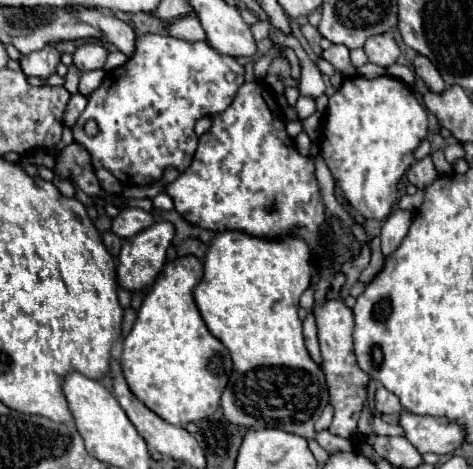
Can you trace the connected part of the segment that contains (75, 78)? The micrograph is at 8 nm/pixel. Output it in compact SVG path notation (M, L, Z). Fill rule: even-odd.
M69 66L67 70L67 76L65 76L65 88L69 90L69 94L77 94L77 84L79 84L79 70L75 66Z

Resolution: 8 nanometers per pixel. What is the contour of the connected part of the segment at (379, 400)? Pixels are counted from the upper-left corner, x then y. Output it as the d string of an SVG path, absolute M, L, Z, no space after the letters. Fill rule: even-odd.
M379 386L375 392L375 408L381 414L397 414L397 412L401 412L401 402L393 392Z

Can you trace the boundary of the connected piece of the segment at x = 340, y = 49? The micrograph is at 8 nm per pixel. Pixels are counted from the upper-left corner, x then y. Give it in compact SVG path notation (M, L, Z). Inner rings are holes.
M333 44L329 50L325 50L323 54L321 54L325 60L329 60L333 66L335 66L335 70L337 72L343 72L343 74L355 74L357 70L351 66L351 62L349 62L349 48L347 46L337 46L337 44Z

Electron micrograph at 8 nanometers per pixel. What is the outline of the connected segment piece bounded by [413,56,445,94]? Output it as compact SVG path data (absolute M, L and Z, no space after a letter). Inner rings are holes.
M417 56L415 62L413 62L413 66L415 66L415 74L429 86L431 92L441 94L441 92L445 90L445 82L443 82L443 78L439 76L437 68L435 68L425 56Z

